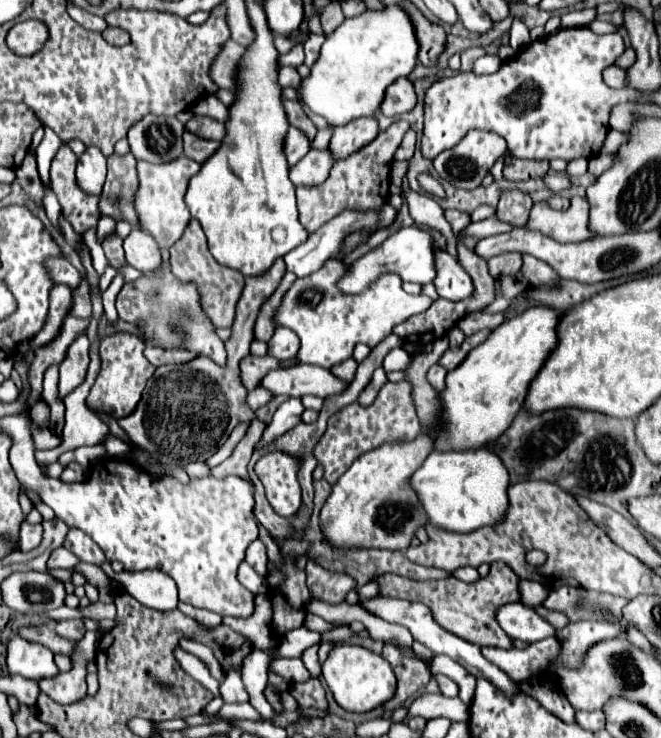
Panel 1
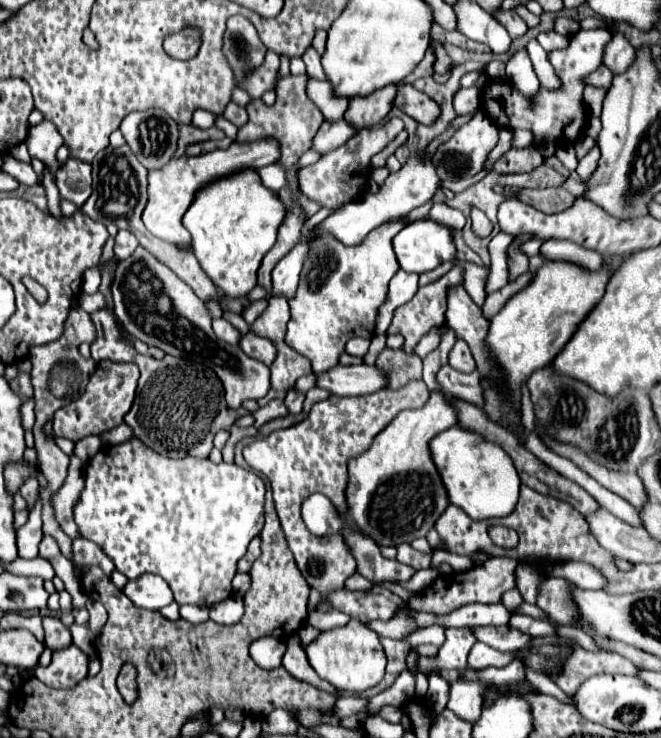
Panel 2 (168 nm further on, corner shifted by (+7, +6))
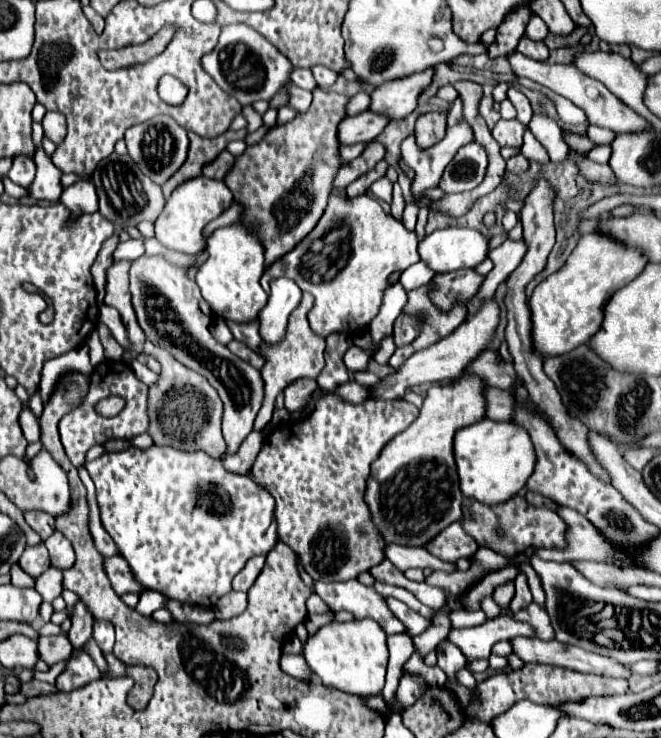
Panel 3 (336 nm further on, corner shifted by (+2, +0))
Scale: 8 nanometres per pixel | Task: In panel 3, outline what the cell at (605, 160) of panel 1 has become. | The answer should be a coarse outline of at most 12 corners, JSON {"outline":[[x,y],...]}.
{"outline":[[538,109],[528,129],[546,147],[550,161],[568,159],[560,125]]}

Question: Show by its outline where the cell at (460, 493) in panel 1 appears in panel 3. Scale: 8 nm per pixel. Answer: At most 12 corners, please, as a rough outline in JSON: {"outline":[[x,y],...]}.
{"outline":[[482,419],[454,435],[466,499],[500,505],[534,471],[528,433]]}

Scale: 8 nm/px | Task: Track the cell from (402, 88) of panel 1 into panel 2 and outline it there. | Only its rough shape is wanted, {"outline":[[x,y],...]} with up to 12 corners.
{"outline":[[399,83],[395,107],[433,125],[441,107],[413,85]]}

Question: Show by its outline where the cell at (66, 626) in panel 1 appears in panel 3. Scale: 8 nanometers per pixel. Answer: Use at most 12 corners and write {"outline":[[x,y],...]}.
{"outline":[[66,635],[38,639],[40,659],[54,665],[68,659],[72,645]]}

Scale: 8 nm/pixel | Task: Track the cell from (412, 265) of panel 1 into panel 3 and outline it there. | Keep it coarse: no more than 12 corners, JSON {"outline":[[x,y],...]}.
{"outline":[[466,227],[438,229],[418,243],[434,273],[476,267],[486,237]]}

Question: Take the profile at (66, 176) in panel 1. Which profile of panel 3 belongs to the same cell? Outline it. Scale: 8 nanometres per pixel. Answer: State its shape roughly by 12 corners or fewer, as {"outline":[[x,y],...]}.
{"outline":[[48,111],[42,127],[44,137],[60,145],[66,137],[64,115]]}

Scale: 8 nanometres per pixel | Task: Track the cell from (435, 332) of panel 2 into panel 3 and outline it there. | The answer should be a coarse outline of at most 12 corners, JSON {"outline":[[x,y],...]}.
{"outline":[[506,239],[488,251],[494,267],[484,277],[474,299],[472,315],[482,301],[518,267],[526,253],[524,241]]}

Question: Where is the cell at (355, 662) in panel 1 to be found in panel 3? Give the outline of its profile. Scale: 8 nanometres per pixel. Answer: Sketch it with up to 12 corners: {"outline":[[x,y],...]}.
{"outline":[[328,623],[304,659],[326,687],[380,695],[388,665],[384,629]]}

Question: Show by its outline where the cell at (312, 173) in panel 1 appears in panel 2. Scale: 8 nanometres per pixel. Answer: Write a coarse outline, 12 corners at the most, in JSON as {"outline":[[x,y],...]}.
{"outline":[[345,119],[323,121],[313,139],[319,153],[333,151],[357,131]]}

